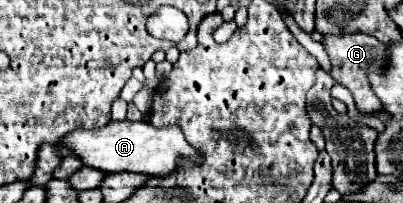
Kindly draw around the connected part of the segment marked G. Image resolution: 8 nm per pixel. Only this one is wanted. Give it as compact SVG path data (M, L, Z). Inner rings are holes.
M344 34L344 36L326 36L322 40L324 50L330 58L332 64L332 78L346 86L356 102L356 108L360 112L378 112L380 110L380 100L376 98L376 94L372 94L372 88L368 86L368 74L370 72L382 72L386 66L386 44L382 44L380 40L368 36L368 34Z

